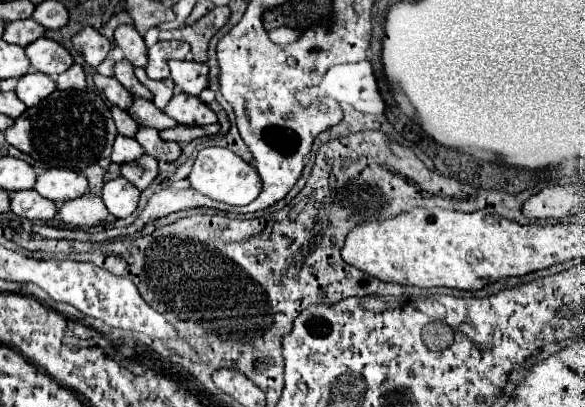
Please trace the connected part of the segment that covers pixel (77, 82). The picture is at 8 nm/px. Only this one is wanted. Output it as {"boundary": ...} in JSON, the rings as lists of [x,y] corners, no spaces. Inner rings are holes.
{"boundary":[[[73,64],[65,74],[55,78],[57,90],[83,90],[85,88],[85,72],[79,64]]]}

